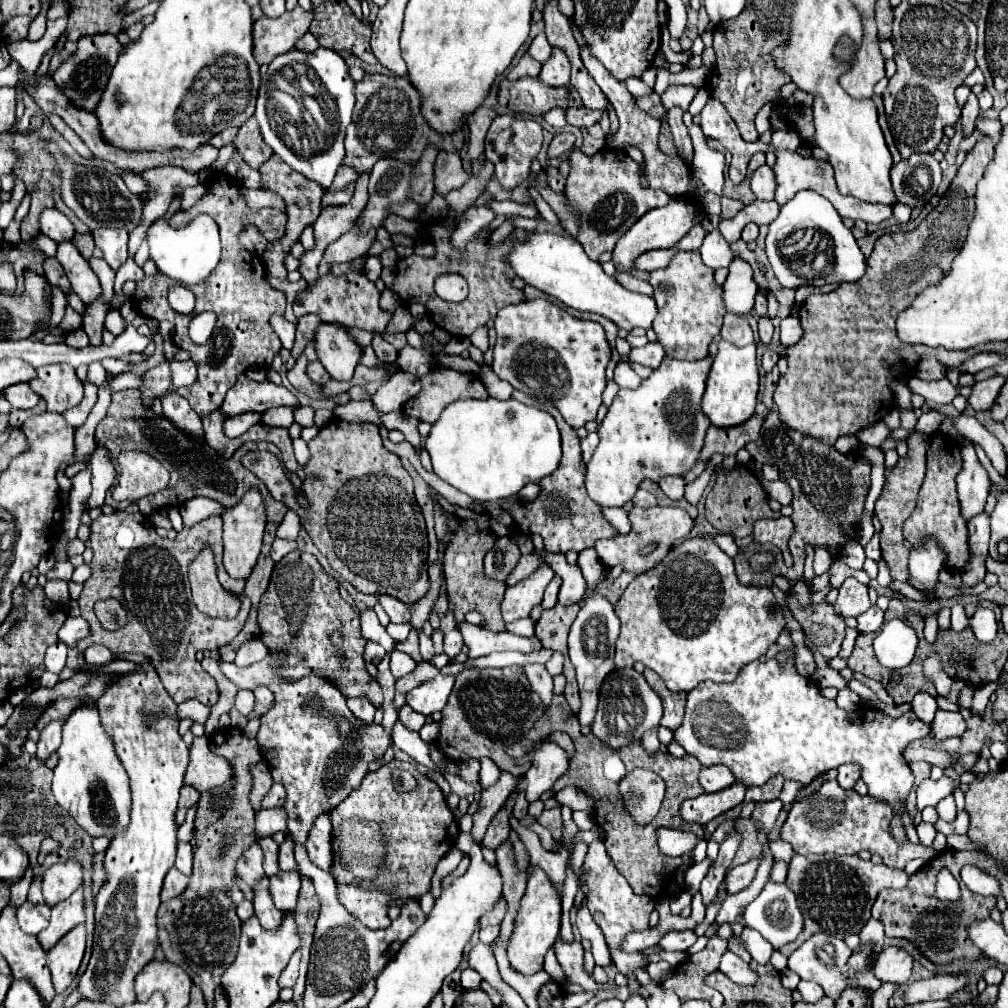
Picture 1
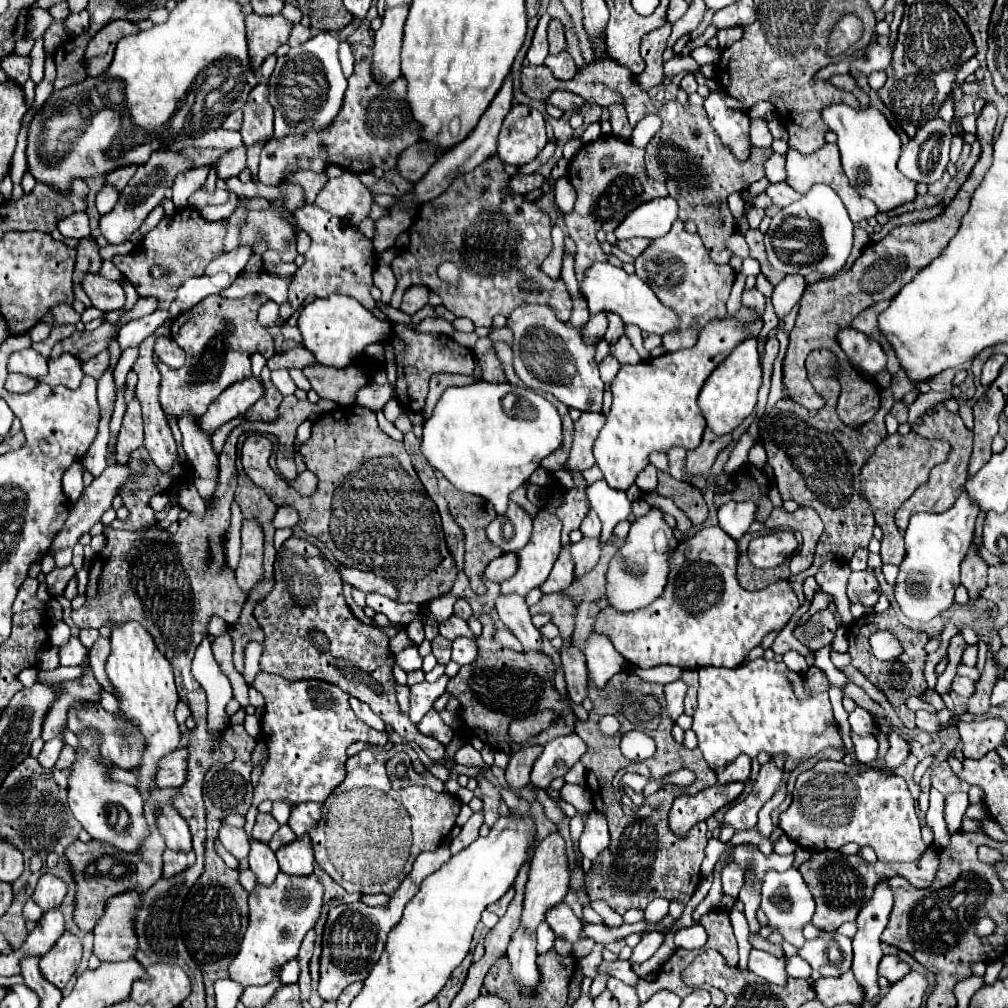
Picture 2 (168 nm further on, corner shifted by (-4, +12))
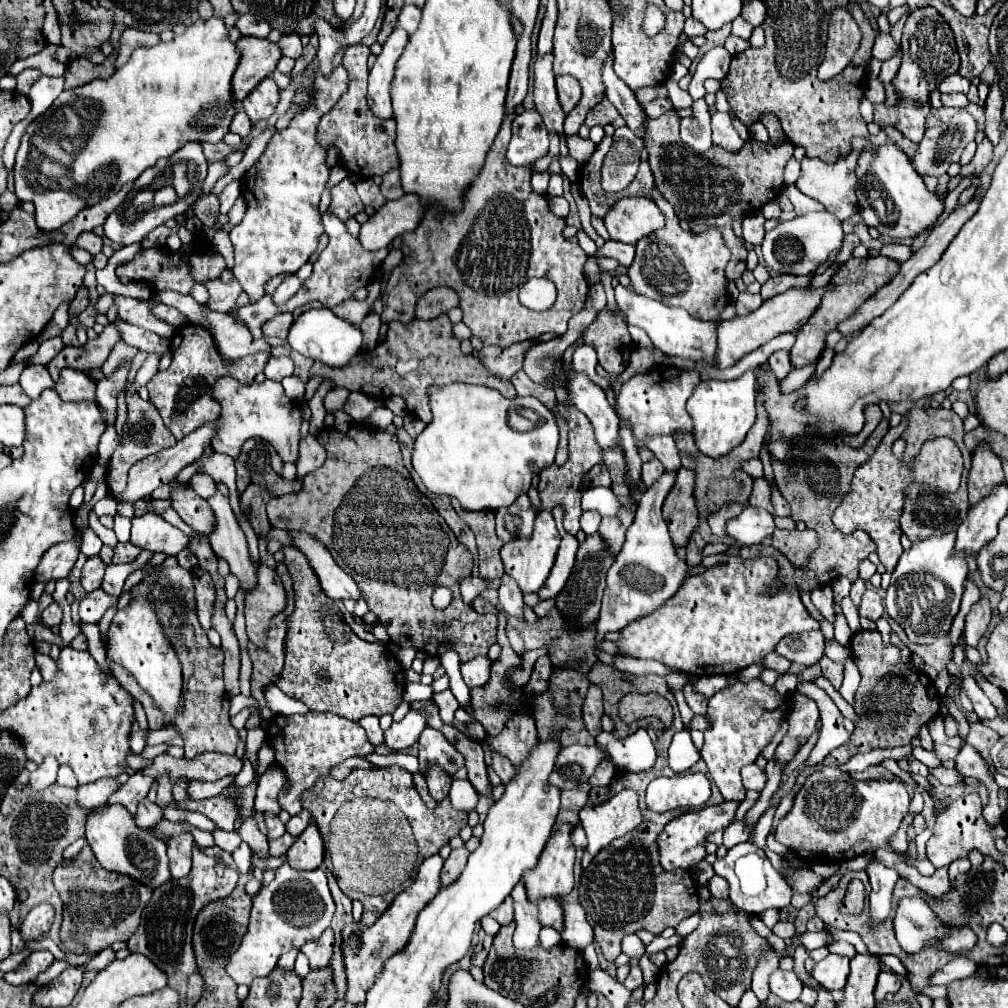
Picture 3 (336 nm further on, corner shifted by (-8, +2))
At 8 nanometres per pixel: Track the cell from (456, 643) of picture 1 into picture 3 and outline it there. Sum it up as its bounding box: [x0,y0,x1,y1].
[461,657,491,687]

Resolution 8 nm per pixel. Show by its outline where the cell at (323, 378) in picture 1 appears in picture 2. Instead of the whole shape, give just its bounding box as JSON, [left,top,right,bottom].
[267,347,317,369]

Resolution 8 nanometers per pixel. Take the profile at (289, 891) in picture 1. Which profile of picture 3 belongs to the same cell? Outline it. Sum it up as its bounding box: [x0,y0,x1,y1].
[287,821,323,869]

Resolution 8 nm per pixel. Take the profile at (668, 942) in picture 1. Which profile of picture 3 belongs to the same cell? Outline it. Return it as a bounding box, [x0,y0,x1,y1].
[623,967,643,991]

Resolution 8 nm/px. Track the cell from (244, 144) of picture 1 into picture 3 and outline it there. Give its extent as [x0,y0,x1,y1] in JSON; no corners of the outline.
[243,77,279,121]

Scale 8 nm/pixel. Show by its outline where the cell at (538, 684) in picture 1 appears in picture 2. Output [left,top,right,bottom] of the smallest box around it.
[495,595,543,651]

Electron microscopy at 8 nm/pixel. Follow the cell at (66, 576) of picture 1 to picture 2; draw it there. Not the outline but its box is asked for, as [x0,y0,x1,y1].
[45,565,75,595]

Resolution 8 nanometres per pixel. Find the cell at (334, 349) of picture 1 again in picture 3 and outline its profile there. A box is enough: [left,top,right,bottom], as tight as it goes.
[287,307,363,367]

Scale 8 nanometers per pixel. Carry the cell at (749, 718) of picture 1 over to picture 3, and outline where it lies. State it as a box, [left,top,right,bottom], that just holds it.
[701,679,787,801]

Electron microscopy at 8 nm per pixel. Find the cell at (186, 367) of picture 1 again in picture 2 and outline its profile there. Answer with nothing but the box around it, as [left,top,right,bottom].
[155,337,185,369]

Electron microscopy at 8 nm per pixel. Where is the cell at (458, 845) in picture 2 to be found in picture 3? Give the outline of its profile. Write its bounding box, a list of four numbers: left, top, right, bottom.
[441,847,469,887]

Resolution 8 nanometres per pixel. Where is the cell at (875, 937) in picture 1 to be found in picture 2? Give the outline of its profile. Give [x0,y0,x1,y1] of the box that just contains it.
[851,881,893,1001]

